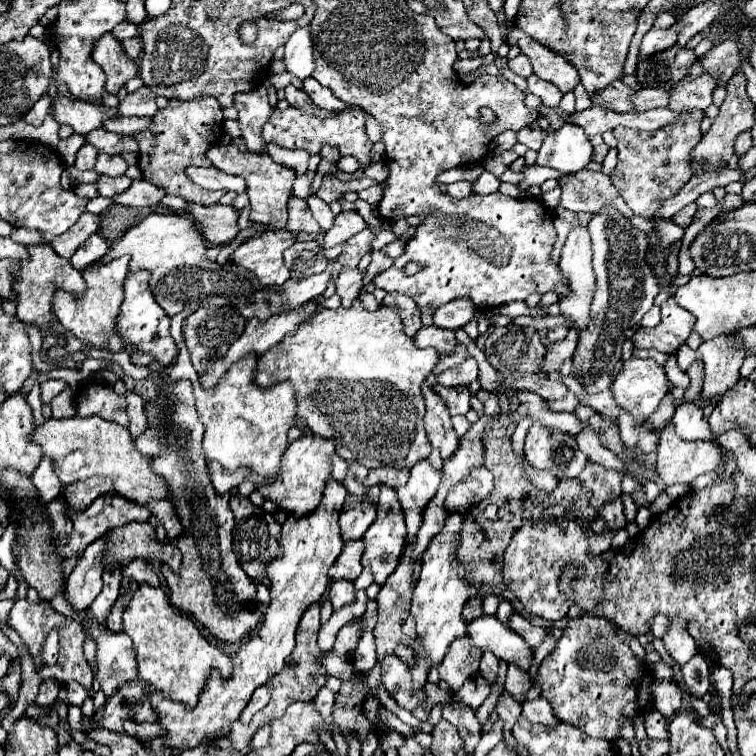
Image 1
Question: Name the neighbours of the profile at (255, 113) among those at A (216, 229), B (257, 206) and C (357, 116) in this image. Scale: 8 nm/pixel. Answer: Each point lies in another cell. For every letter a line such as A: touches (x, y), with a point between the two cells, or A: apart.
A: apart
B: touches (256, 152)
C: touches (263, 127)

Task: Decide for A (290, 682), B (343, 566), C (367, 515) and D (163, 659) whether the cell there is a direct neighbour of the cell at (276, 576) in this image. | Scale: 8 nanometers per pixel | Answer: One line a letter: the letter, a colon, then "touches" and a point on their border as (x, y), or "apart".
A: touches (295, 633)
B: touches (334, 562)
C: touches (338, 520)
D: touches (203, 687)

